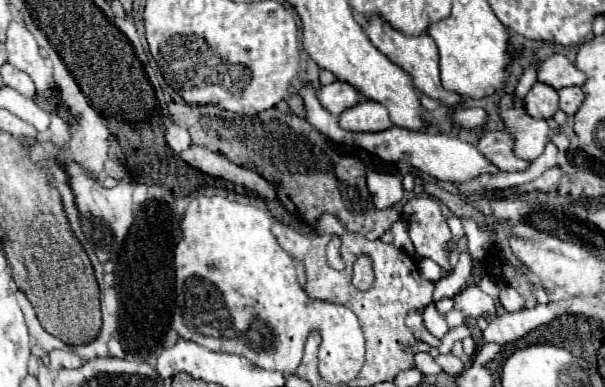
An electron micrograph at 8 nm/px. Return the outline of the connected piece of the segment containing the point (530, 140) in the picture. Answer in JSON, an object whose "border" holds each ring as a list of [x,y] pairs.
{"border":[[[500,93],[500,119],[504,121],[506,131],[514,139],[514,155],[524,161],[534,161],[544,153],[548,143],[548,123],[544,119],[534,119],[528,115],[524,105],[516,103],[514,93]]]}

